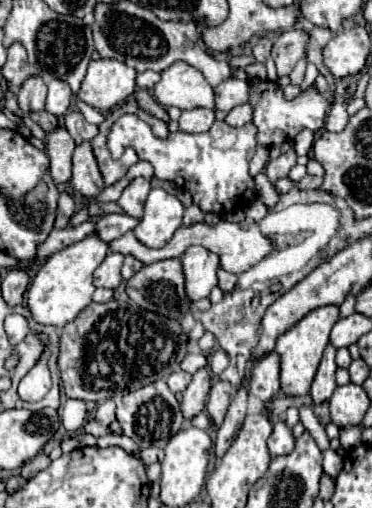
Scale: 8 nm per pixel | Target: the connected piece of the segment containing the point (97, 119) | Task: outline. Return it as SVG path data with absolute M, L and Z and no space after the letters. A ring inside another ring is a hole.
M76 98L76 106L78 106L78 110L84 114L84 118L86 118L90 124L96 124L96 126L100 126L100 124L104 122L104 116L102 116L98 110L94 110L92 106L84 104L80 98Z

